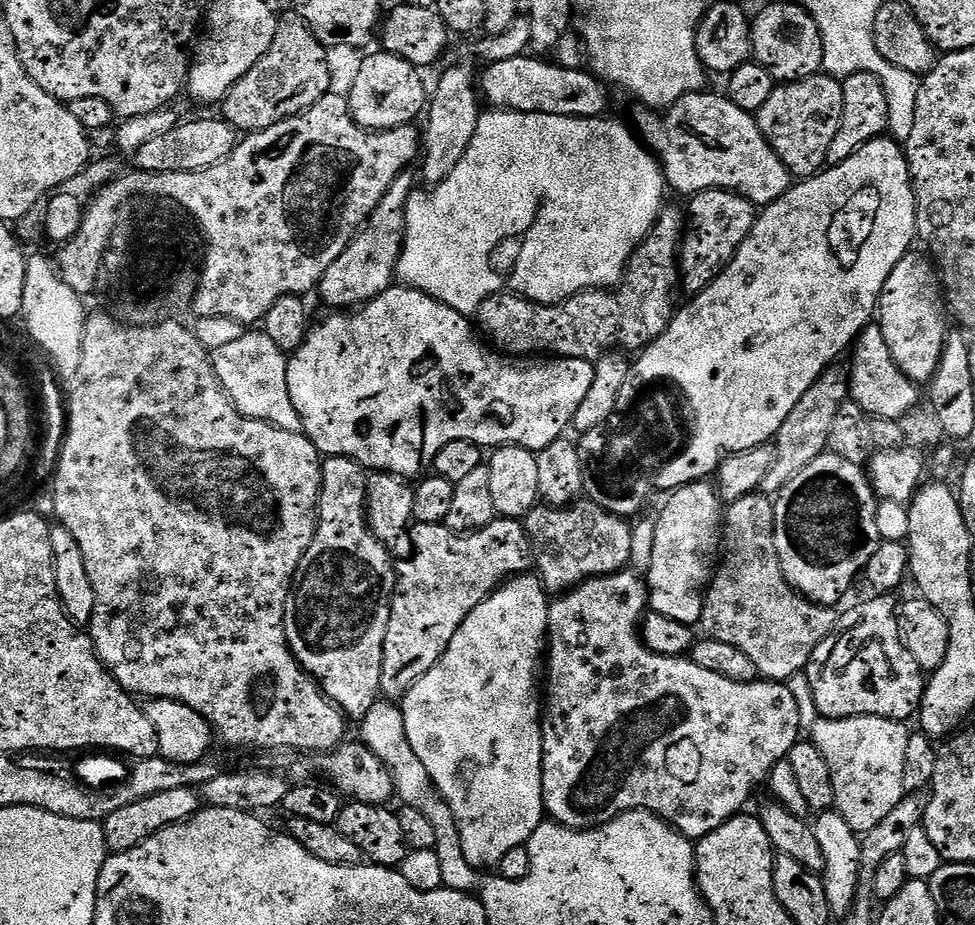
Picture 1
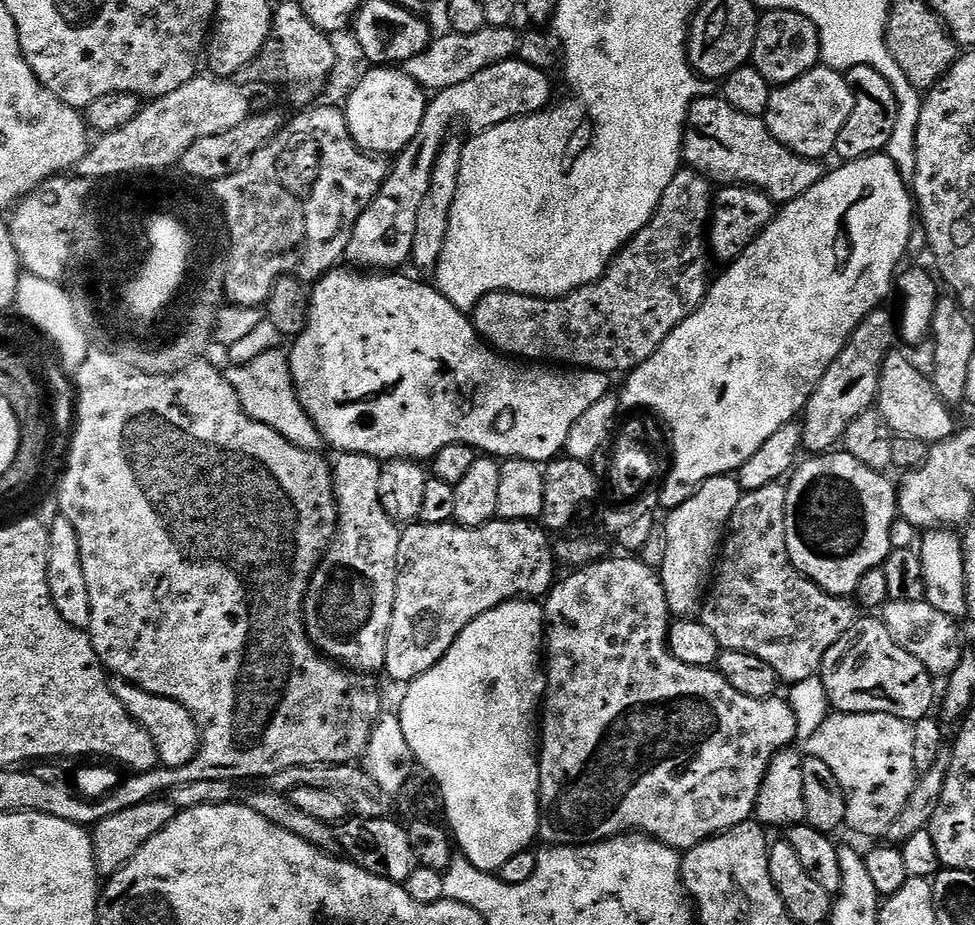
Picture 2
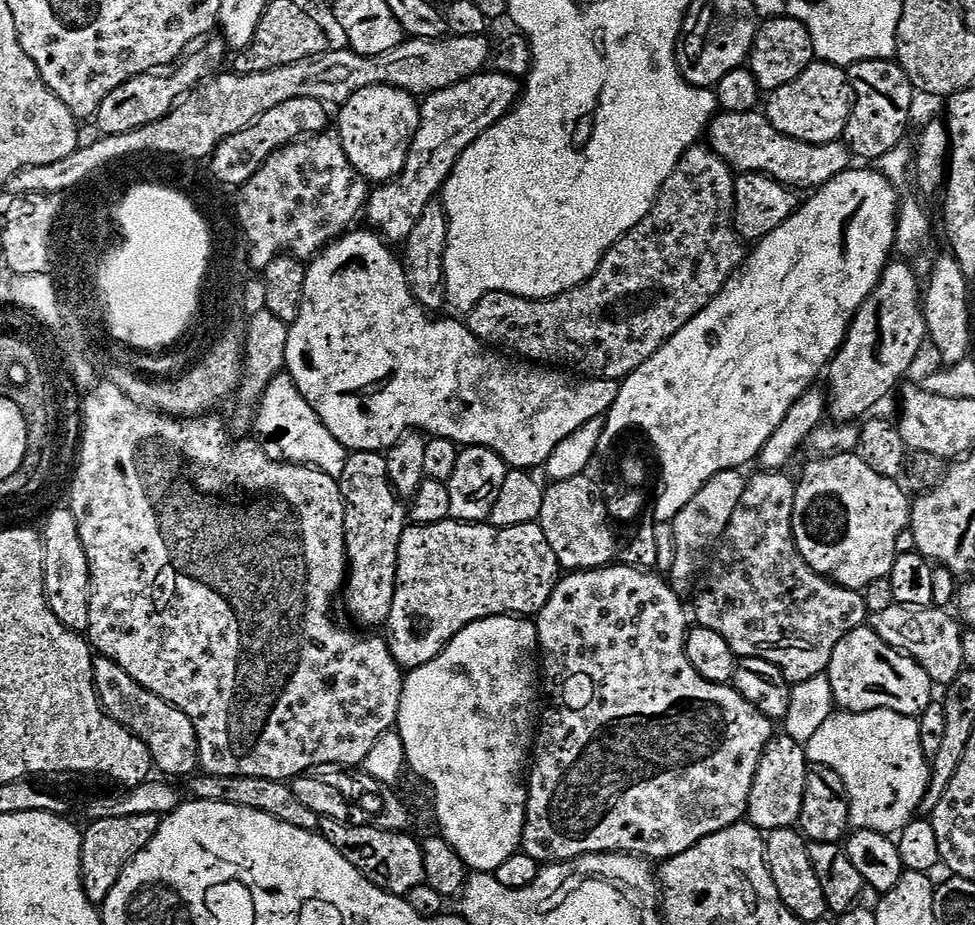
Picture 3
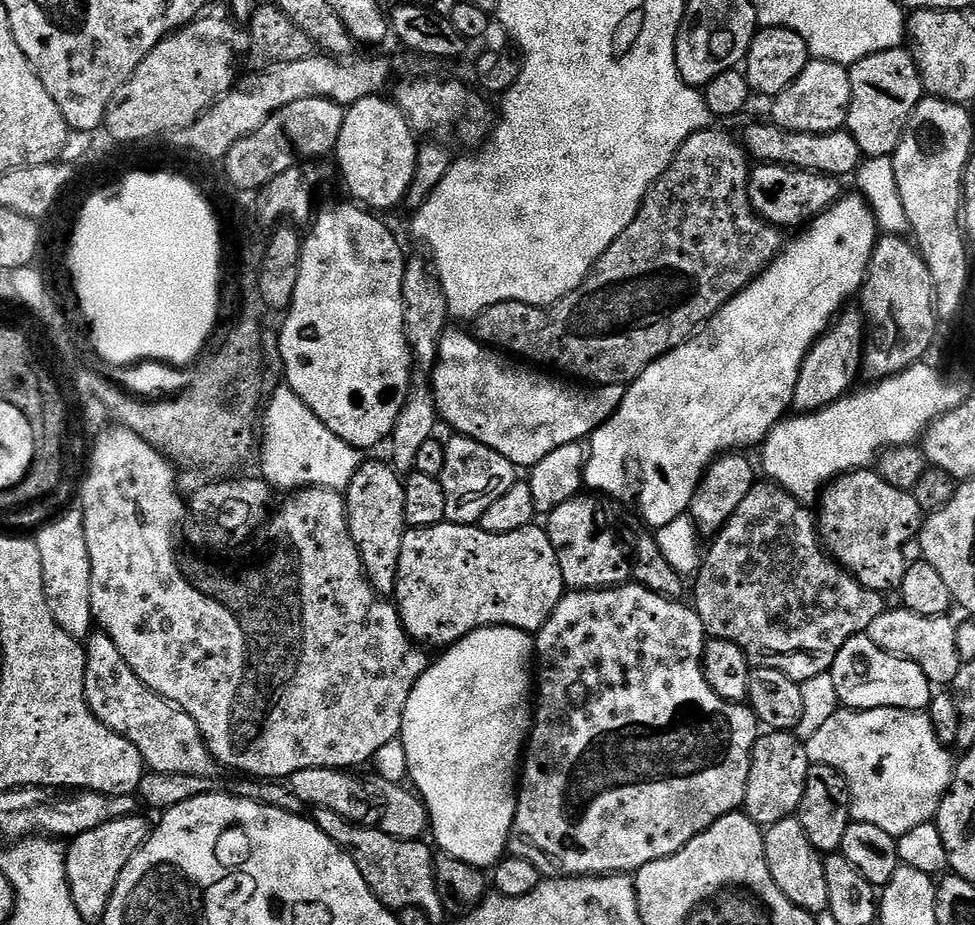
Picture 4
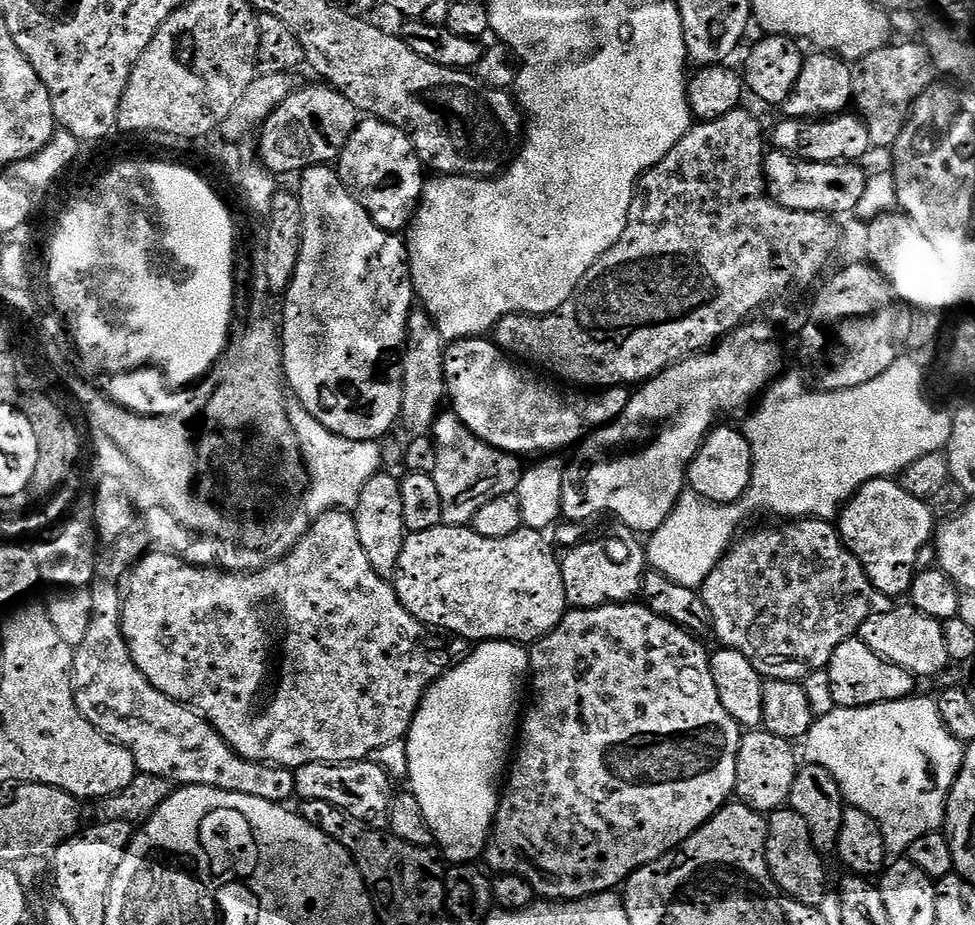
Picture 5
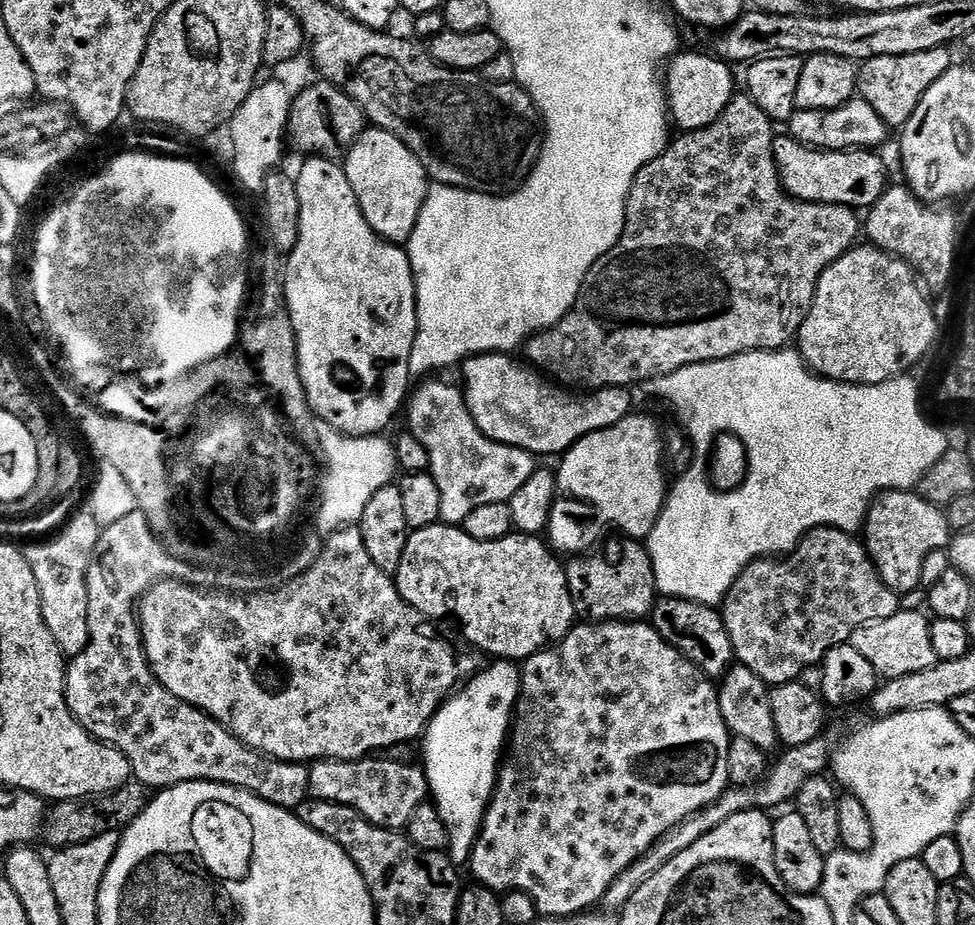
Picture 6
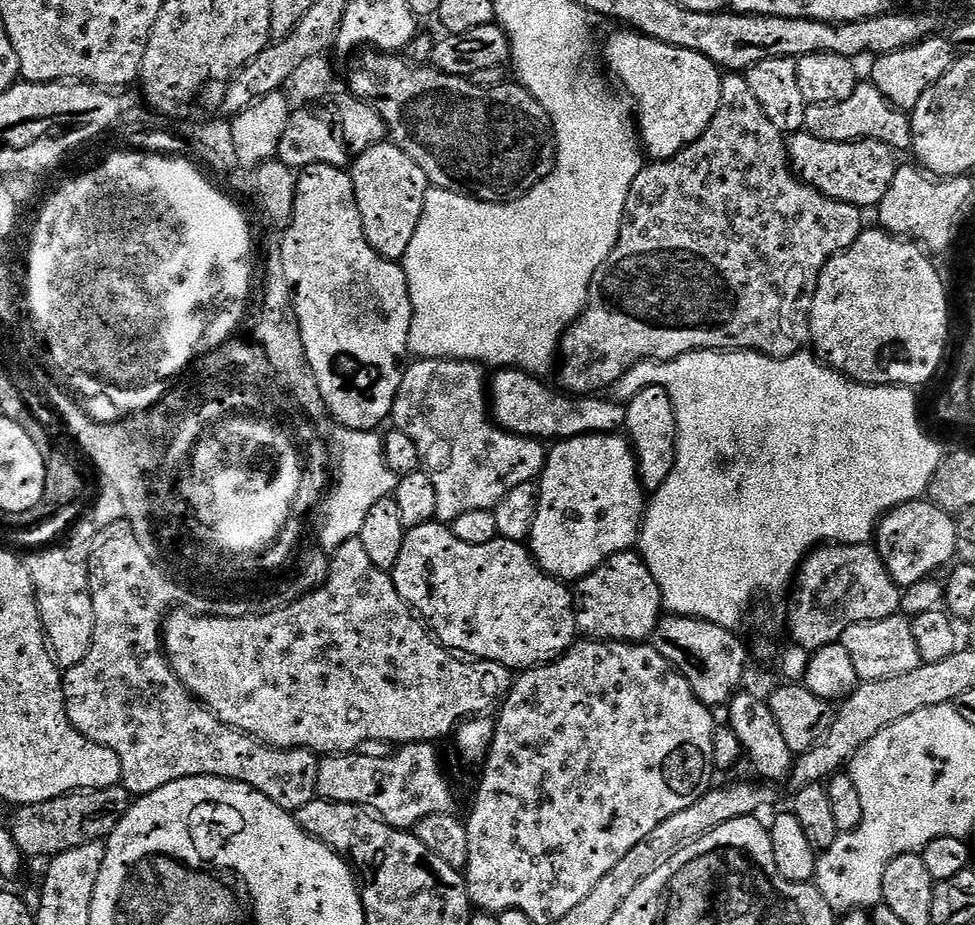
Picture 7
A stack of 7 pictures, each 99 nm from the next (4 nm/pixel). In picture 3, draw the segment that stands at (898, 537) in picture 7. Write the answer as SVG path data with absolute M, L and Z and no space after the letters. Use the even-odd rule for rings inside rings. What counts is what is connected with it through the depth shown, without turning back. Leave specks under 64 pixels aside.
M841 450L812 460L796 480L792 529L794 542L806 562L820 576L827 576L843 588L855 592L868 590L879 580L887 581L896 561L898 534L910 528L910 496L897 481L870 470L852 450Z

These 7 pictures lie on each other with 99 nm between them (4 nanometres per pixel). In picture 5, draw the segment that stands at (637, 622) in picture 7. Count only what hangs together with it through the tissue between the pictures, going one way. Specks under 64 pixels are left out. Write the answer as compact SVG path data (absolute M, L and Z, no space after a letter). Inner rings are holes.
M588 540L585 544L574 545L568 553L560 556L560 569L562 570L562 582L566 586L566 598L572 608L597 608L607 604L627 604L641 595L646 571L646 552L643 547L632 548L628 552L628 560L615 560L608 553L606 545L595 544L594 541Z

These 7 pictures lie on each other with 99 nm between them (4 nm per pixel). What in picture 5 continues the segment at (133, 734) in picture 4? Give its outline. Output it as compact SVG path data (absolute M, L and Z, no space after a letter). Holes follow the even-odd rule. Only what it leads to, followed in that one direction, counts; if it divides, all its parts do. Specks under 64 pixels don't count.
M93 579L92 582L90 630L86 630L86 638L82 638L82 642L72 654L72 693L86 722L93 724L103 736L107 736L115 744L121 744L123 748L130 750L137 769L143 774L166 778L176 786L206 786L227 792L250 794L266 802L287 805L288 799L296 796L296 774L293 769L242 758L211 728L199 712L162 694L145 678L142 670L138 670L120 632L121 589L116 589L112 580L100 579Z

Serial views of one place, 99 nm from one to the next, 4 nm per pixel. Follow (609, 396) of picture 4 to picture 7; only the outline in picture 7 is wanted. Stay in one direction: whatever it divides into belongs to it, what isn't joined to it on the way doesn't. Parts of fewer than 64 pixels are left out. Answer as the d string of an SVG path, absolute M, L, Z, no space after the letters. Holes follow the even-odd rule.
M519 368L497 371L490 380L490 411L500 427L519 436L533 436L541 442L569 440L575 436L614 434L627 422L627 405L603 396L573 398L563 391L555 392L543 379Z

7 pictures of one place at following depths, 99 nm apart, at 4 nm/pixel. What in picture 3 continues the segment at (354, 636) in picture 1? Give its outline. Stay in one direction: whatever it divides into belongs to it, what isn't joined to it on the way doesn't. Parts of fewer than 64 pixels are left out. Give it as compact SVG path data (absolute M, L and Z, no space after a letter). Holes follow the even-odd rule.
M379 452L351 453L339 481L344 495L344 545L348 555L342 596L348 599L349 610L362 623L384 626L394 602L398 546L406 527L406 504L390 486L386 462Z

